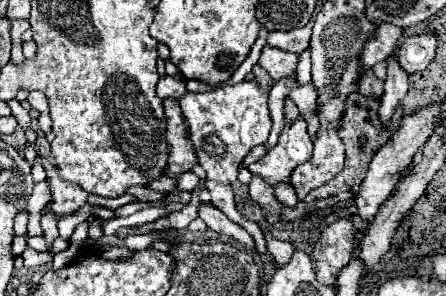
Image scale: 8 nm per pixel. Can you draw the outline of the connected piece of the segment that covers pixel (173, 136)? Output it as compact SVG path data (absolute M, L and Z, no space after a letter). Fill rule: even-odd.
M164 98L164 112L166 112L166 142L170 144L170 158L166 168L162 170L162 176L178 178L182 172L190 170L198 164L194 144L190 144L190 132L184 120L184 114L180 110L178 100Z

